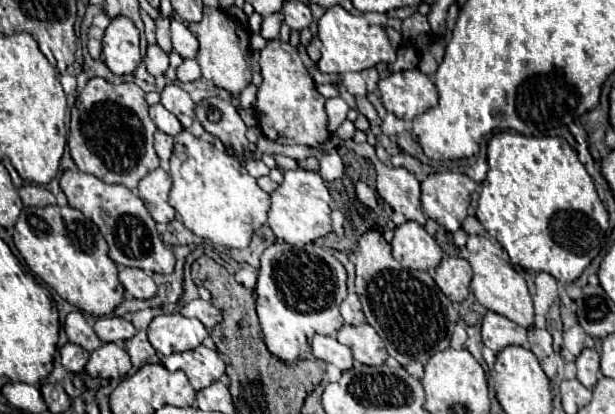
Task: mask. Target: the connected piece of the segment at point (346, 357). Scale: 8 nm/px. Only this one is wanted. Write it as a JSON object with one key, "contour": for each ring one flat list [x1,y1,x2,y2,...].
{"contour":[[314,335,310,347,312,347,312,355,316,359,332,363,342,371,352,369,352,361,354,361,352,351,346,345,338,343,336,337,332,337,332,335]]}

